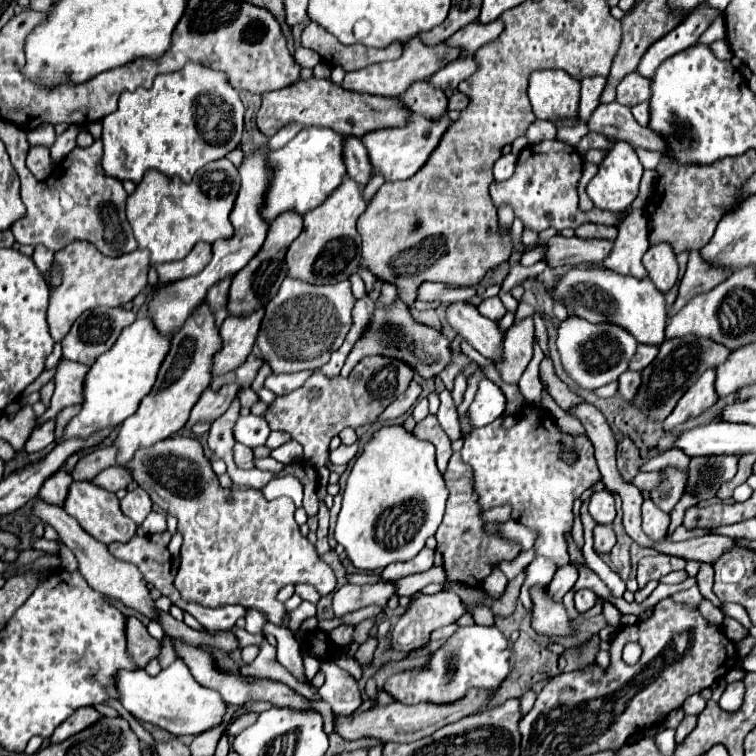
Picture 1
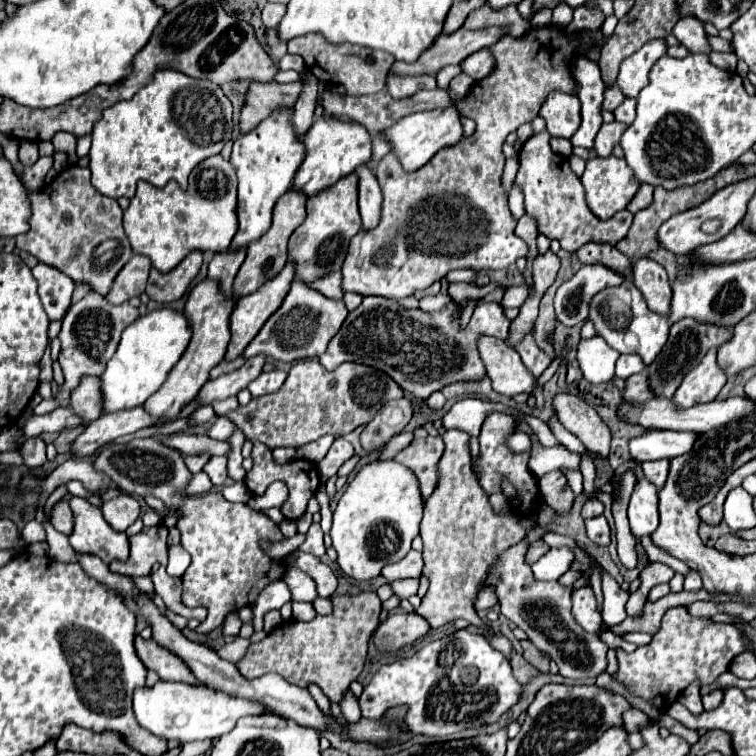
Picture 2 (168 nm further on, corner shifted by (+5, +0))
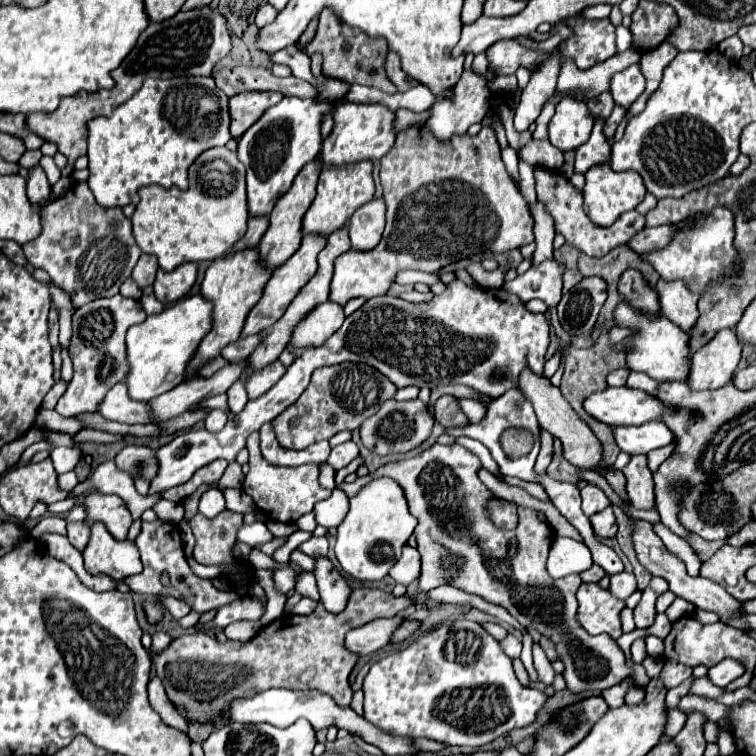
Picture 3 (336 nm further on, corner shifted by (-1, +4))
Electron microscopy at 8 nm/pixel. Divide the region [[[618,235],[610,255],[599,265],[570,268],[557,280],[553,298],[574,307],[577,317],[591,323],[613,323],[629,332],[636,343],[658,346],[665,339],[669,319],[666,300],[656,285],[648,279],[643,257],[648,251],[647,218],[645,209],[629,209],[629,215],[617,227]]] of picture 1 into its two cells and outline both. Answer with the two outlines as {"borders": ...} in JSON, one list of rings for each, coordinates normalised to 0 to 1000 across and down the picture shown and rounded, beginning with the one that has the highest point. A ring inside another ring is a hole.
{"borders":[[[[832,276],[832,284],[816,304],[811,331],[792,348],[792,353],[837,368],[856,368],[851,340],[861,323],[856,312],[853,276]]],[[[792,351],[757,353],[737,370],[731,394],[735,399],[753,401],[763,413],[763,419],[778,426],[804,426],[823,433],[840,447],[841,454],[873,459],[878,452],[885,422],[881,397],[857,366],[844,369],[815,362]]]]}

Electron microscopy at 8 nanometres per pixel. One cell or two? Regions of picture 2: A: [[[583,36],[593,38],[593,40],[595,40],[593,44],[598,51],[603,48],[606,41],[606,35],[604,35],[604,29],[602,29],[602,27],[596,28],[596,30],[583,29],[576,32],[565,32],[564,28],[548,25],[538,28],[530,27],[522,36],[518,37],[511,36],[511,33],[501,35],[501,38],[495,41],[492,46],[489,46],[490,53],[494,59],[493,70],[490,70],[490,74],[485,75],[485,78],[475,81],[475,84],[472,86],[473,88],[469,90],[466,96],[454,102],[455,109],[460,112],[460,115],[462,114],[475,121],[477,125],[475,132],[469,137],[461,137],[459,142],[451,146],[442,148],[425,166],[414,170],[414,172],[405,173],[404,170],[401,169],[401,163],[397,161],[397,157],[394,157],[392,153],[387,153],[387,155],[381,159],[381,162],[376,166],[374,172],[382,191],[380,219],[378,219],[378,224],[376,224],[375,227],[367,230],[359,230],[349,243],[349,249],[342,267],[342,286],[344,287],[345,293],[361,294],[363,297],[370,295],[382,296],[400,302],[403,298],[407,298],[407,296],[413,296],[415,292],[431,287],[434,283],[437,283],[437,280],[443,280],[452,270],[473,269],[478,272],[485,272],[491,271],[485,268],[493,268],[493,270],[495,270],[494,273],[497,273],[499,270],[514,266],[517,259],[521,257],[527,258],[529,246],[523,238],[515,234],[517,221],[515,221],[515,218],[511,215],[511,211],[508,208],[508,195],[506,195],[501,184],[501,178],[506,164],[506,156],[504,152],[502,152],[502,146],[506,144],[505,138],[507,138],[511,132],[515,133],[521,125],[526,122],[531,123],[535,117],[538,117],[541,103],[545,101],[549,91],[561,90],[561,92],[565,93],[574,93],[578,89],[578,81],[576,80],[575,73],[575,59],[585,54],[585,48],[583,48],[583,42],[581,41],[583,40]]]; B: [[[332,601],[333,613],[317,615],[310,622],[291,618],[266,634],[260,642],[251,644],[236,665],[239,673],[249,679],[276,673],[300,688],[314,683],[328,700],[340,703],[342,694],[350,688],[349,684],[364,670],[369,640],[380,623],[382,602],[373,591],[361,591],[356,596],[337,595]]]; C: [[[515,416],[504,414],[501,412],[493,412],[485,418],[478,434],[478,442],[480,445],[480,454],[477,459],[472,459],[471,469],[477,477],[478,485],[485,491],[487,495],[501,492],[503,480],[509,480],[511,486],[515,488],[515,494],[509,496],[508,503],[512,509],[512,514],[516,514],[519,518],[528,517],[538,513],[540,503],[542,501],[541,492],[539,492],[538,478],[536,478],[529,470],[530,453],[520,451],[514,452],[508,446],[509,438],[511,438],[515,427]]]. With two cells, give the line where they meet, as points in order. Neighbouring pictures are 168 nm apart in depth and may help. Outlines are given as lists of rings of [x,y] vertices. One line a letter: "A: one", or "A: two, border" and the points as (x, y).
A: one
B: one
C: one

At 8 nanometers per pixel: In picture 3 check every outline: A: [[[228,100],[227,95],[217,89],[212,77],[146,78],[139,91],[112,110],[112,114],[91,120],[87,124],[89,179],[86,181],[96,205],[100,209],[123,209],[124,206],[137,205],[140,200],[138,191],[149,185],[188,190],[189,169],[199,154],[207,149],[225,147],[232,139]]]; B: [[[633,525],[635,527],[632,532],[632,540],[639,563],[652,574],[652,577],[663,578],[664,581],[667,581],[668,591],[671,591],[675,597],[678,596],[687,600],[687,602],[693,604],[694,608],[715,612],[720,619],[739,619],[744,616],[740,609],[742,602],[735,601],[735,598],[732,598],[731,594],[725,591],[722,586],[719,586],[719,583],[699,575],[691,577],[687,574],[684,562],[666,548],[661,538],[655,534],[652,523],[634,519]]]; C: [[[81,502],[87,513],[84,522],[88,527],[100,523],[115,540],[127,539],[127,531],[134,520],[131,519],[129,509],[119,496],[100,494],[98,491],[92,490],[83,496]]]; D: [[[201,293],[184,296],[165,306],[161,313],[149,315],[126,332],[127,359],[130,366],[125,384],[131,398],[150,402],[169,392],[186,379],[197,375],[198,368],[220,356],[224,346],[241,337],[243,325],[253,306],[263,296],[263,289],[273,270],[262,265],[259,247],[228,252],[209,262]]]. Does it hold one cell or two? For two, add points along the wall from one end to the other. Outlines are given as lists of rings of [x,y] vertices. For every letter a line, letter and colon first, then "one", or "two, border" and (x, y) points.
A: one
B: one
C: one
D: two, border (200, 294), (208, 299), (213, 307), (211, 328), (187, 364), (186, 378)

